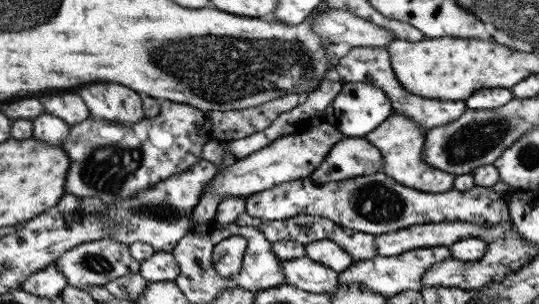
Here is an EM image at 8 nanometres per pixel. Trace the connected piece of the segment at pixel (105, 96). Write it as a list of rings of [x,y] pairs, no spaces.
[[[107,82],[89,84],[79,90],[79,96],[85,100],[91,114],[101,120],[129,126],[144,118],[139,94],[127,86]]]

